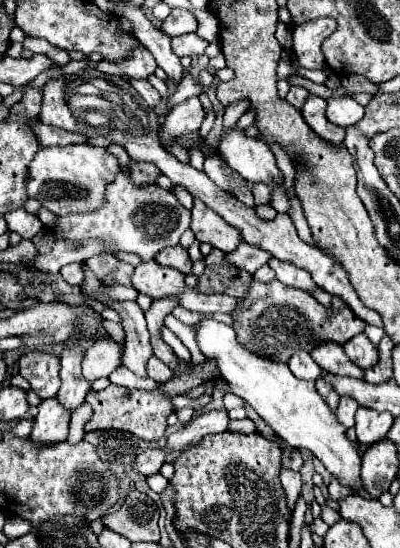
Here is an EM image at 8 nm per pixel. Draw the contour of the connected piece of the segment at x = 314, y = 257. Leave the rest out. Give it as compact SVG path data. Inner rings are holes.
M154 113L154 137L134 137L134 133L126 133L126 129L110 129L110 139L112 139L114 143L118 143L118 145L124 145L124 149L128 151L128 155L130 155L132 159L136 159L136 161L154 161L156 167L158 167L166 177L172 179L172 183L182 183L182 185L192 193L192 197L202 199L202 201L204 201L212 211L216 211L226 223L230 223L232 227L236 227L236 229L240 231L244 243L254 245L254 247L260 247L260 249L266 249L272 257L278 257L278 259L284 259L284 261L292 261L294 265L302 267L304 271L308 271L308 273L312 275L312 281L314 281L320 289L324 289L324 291L330 293L330 295L340 297L340 299L352 309L352 313L354 313L356 317L360 317L360 319L366 321L368 325L382 327L380 315L378 315L374 309L368 309L368 307L358 299L354 287L350 285L350 281L348 281L348 277L346 277L346 271L344 271L338 263L328 261L330 257L326 257L318 247L308 245L308 243L304 243L304 241L298 237L296 227L294 227L290 215L276 215L276 219L272 219L272 221L260 219L260 217L256 215L254 207L246 207L246 205L240 203L238 199L230 197L230 195L228 195L226 191L222 191L214 181L210 181L206 173L196 171L192 165L180 163L172 153L168 153L168 151L160 145L160 141L158 141L158 125L160 125L160 121L158 121L158 117L156 117L156 113Z

